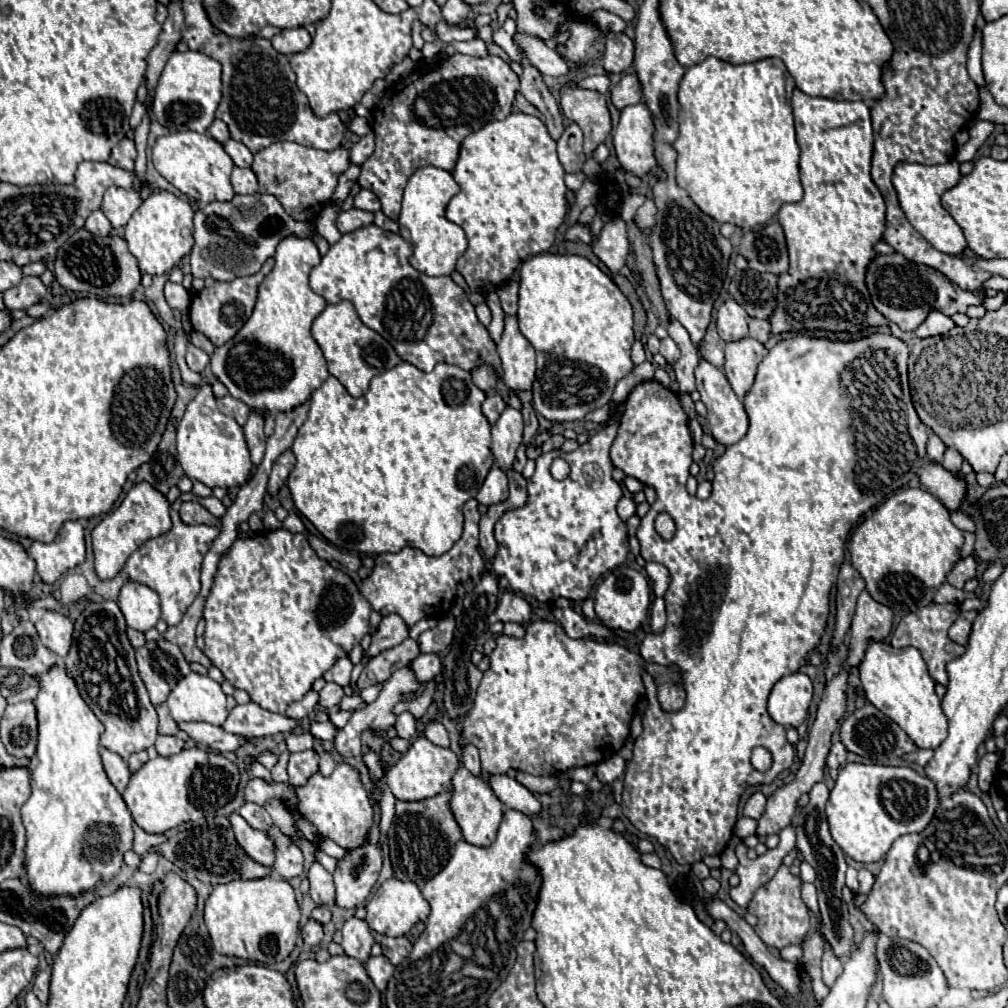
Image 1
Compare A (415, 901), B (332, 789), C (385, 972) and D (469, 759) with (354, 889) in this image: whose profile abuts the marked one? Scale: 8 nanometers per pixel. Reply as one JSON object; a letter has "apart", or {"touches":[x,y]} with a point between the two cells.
{"A":{"touches":[368,897]},"B":{"touches":[358,845]},"C":"apart","D":"apart"}

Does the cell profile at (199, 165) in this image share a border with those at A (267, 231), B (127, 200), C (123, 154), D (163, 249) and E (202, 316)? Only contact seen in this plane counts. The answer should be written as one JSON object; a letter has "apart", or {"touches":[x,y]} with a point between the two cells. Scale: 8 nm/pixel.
{"A":{"touches":[218,200]},"B":"apart","C":"apart","D":{"touches":[185,197]},"E":"apart"}

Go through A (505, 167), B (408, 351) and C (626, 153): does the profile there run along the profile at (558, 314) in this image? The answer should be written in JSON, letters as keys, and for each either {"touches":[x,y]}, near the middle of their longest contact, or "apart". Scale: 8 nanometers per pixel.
{"A":{"touches":[532,255]},"B":"apart","C":"apart"}

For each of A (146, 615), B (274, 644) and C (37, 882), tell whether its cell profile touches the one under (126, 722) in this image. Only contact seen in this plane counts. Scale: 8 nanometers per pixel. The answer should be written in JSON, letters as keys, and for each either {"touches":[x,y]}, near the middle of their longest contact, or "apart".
{"A":{"touches":[121,613]},"B":"apart","C":{"touches":[93,713]}}

